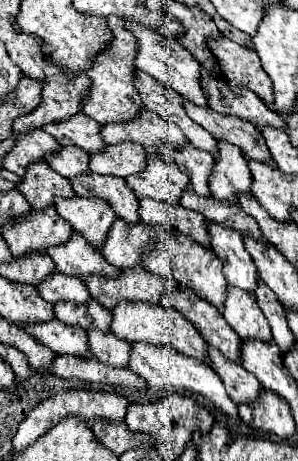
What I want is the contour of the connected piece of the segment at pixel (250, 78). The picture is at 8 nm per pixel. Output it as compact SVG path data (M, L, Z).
M223 36L217 40L209 40L209 48L219 60L221 70L225 70L225 78L229 78L229 84L249 86L249 90L253 90L265 104L273 102L271 80L263 72L259 58L251 46L241 46Z

